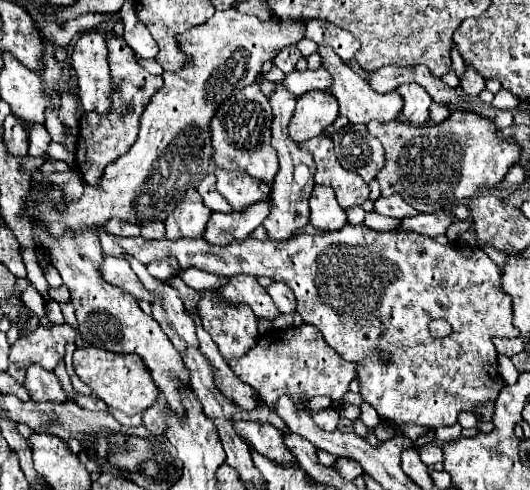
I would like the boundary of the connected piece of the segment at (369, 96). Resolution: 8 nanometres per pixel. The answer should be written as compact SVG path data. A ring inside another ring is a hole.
M320 47L318 51L324 59L324 69L328 69L334 77L334 83L332 83L332 95L336 97L338 105L340 105L340 115L348 117L350 123L370 123L370 121L378 121L378 123L390 123L390 121L396 121L398 115L402 113L402 99L396 91L390 91L390 93L376 93L366 81L362 75L354 73L330 47Z

